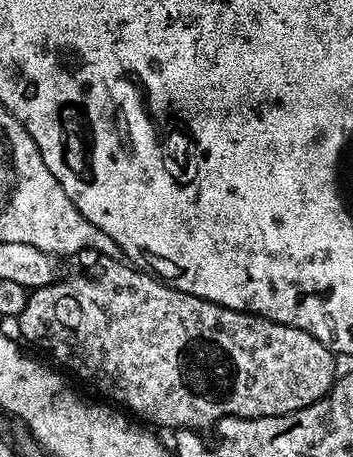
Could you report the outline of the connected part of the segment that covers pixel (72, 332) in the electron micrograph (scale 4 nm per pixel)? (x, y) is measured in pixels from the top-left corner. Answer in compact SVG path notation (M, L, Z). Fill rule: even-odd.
M106 264L102 270L102 274L98 274L95 278L66 278L66 276L59 277L57 282L42 286L39 290L31 290L28 293L28 304L24 304L24 312L19 314L16 319L16 325L18 330L31 342L34 346L39 346L42 350L50 350L50 354L59 362L59 367L67 366L76 377L82 382L87 382L90 386L95 386L100 393L103 394L103 399L109 400L111 403L117 404L119 407L125 408L131 415L137 416L139 419L145 420L147 423L153 424L155 427L158 426L170 426L169 428L177 428L180 430L196 430L199 432L205 431L207 428L213 428L215 424L222 418L263 418L264 416L284 416L288 412L296 412L300 408L308 408L308 404L312 404L316 400L320 400L325 396L332 387L334 387L336 381L336 373L334 374L334 361L336 361L336 355L329 346L325 346L319 338L312 336L308 332L304 332L300 328L292 328L288 324L280 324L279 322L273 322L267 318L262 318L259 314L246 314L243 310L233 310L232 308L224 308L220 304L215 302L209 302L204 300L200 296L192 296L188 292L180 292L174 286L170 286L168 283L162 281L161 278L141 269L135 268L133 265L125 264L126 266L114 266L118 264Z

